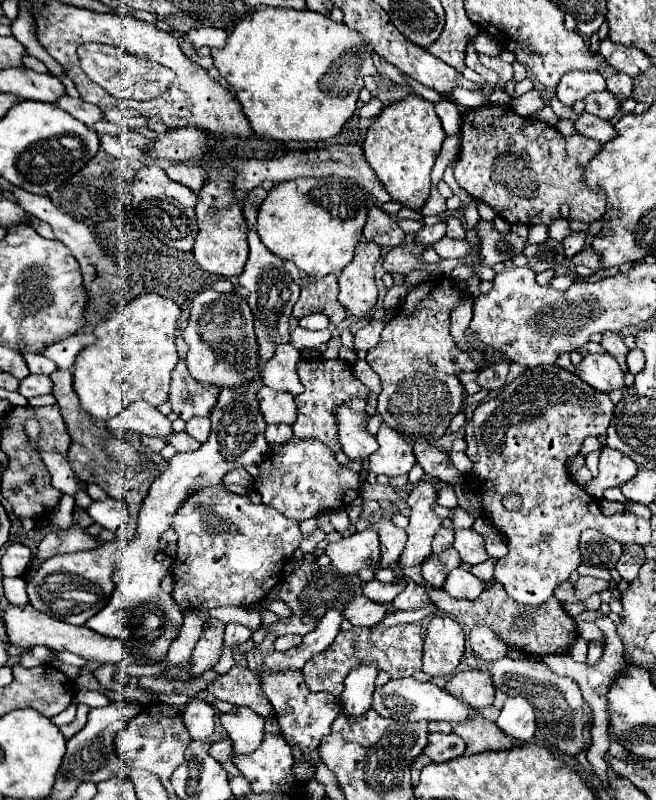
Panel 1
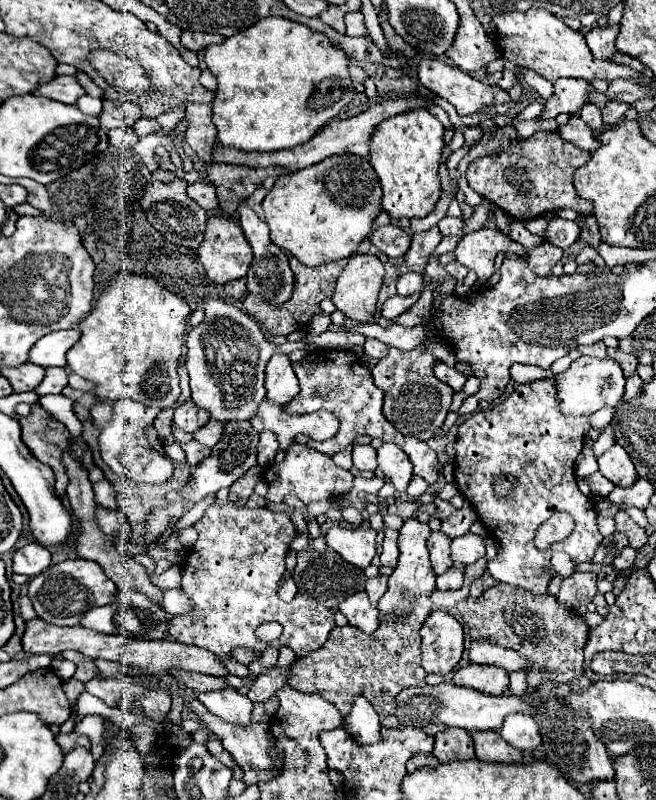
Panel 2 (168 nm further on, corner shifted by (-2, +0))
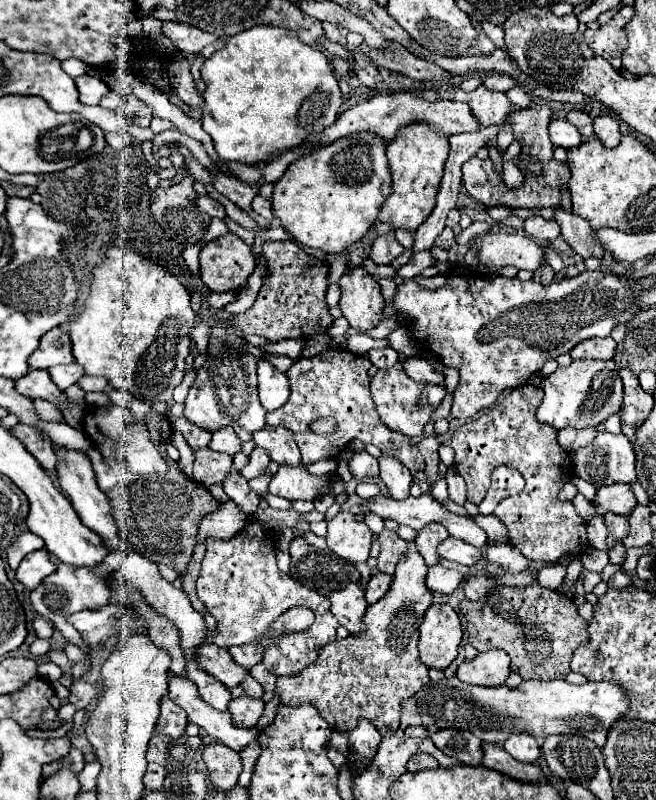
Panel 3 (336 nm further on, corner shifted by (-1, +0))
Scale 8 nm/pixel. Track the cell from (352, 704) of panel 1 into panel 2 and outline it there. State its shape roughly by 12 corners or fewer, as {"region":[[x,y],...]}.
{"region":[[355,697],[343,721],[359,745],[381,741],[381,723],[365,697]]}

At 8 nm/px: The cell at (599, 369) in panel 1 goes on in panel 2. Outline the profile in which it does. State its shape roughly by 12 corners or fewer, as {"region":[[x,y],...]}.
{"region":[[579,357],[557,377],[563,415],[593,415],[625,393],[617,361]]}

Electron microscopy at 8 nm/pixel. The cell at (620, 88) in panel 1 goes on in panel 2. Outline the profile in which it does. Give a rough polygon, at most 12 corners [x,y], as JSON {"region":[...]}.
{"region":[[609,101],[601,113],[605,127],[617,125],[629,105]]}

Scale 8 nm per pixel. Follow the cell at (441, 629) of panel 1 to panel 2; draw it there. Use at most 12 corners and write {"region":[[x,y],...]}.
{"region":[[433,611],[421,631],[423,667],[447,675],[463,653],[463,627]]}

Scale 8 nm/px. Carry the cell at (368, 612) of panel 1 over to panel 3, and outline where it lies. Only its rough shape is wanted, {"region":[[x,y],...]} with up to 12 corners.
{"region":[[346,585],[330,595],[330,611],[350,633],[364,631],[364,589]]}

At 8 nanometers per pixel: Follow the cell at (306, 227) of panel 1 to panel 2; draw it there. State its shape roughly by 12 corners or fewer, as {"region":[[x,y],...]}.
{"region":[[367,157],[281,173],[273,243],[303,265],[351,257],[381,213]]}

